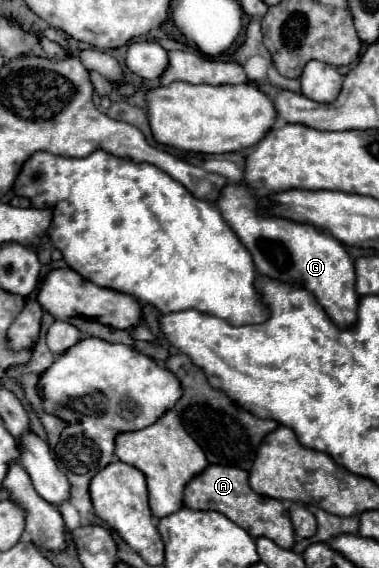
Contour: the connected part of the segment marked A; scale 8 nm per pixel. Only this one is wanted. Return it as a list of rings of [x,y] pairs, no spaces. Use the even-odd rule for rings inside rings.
[[[209,464],[201,474],[197,474],[187,486],[183,494],[183,504],[193,510],[215,510],[225,514],[229,520],[233,520],[237,526],[241,526],[245,532],[249,532],[253,538],[265,536],[273,540],[281,548],[291,548],[295,542],[295,530],[291,524],[291,518],[281,504],[281,500],[261,496],[251,490],[249,486],[249,474],[235,466],[219,466]]]

